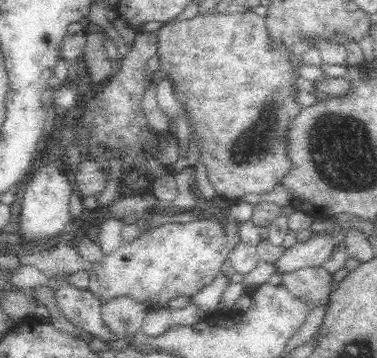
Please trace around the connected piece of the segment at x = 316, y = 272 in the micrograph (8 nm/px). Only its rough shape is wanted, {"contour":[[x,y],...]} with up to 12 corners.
{"contour":[[324,266],[280,273],[289,297],[325,306],[335,274]]}

